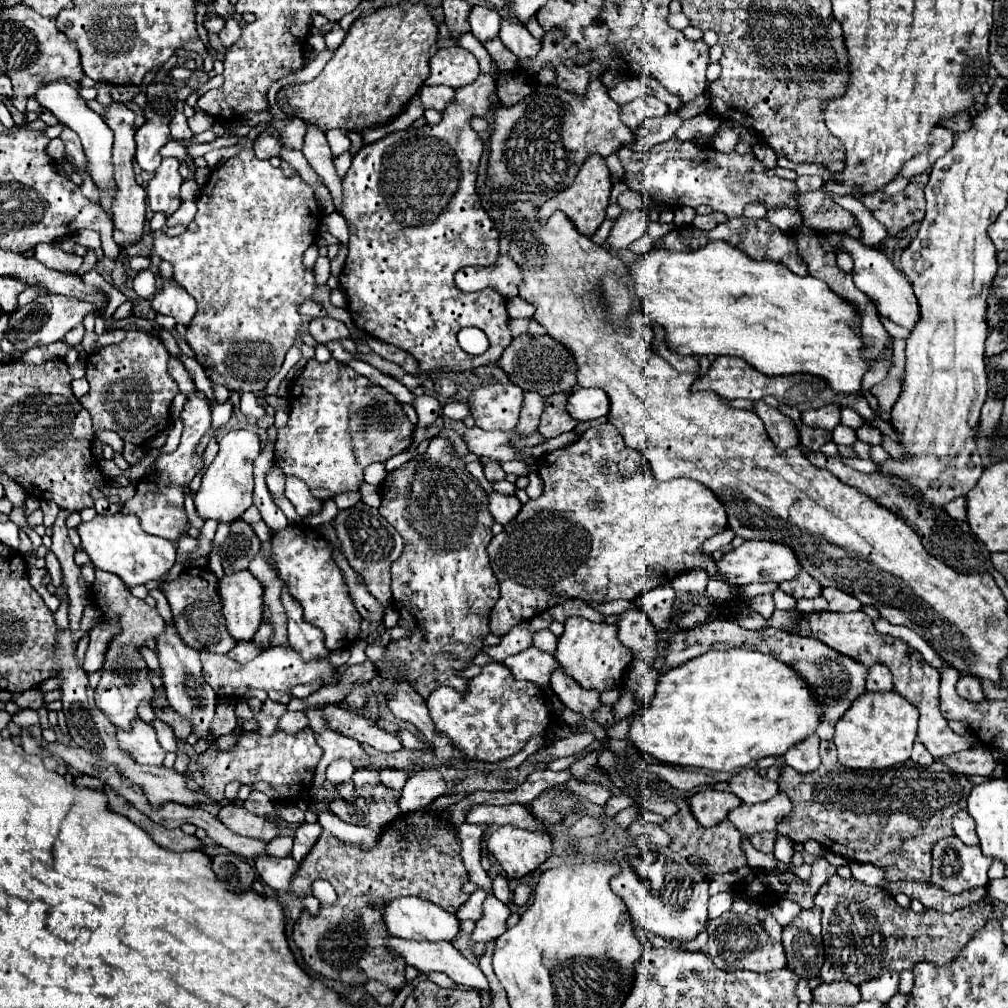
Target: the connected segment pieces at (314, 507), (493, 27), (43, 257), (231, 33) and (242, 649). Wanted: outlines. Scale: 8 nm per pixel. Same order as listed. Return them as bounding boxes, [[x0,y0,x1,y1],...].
[[286,476,324,518],[468,6,502,44],[34,244,84,272],[220,16,240,48],[226,642,260,664]]

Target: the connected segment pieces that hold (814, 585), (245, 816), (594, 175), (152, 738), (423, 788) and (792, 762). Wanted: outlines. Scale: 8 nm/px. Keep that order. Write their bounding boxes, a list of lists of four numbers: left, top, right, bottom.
[[780,570,822,600],[218,806,278,842],[538,154,612,236],[118,720,166,766],[398,770,446,814],[784,734,820,774]]

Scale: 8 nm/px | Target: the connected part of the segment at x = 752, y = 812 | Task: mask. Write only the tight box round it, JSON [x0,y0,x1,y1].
[728,792,790,836]

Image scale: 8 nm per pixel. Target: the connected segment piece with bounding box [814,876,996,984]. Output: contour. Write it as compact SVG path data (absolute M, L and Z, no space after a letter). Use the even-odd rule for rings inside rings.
M832 876L820 886L814 904L822 908L824 966L820 976L824 982L844 980L854 984L878 978L890 970L912 970L912 966L922 960L934 962L936 966L952 962L964 950L966 942L970 942L974 932L986 924L988 916L994 916L996 908L990 904L972 904L952 914L940 914L936 910L916 914L900 908L894 896L886 890L878 886L866 888L856 880L842 880L840 876ZM842 912L846 914L846 922ZM838 914L840 920L834 918Z

